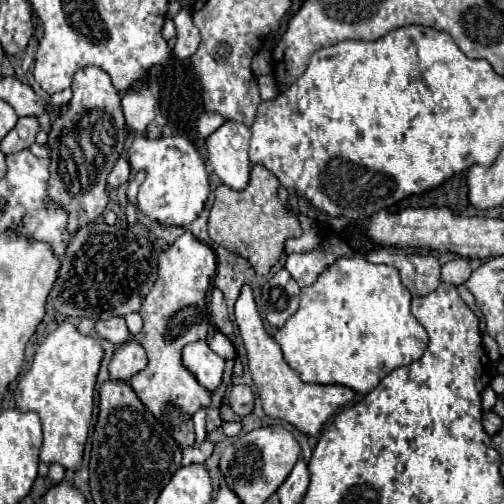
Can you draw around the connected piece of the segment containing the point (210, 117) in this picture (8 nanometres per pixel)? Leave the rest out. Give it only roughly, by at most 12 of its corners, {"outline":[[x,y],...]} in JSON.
{"outline":[[204,112],[196,124],[198,136],[208,138],[224,118],[216,112]]}

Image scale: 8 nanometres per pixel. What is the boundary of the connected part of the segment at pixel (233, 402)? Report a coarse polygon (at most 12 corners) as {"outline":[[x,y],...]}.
{"outline":[[246,384],[232,386],[228,404],[238,416],[254,408],[254,394]]}

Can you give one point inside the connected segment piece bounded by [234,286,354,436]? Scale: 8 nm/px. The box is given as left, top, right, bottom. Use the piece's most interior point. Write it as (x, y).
(307, 407)

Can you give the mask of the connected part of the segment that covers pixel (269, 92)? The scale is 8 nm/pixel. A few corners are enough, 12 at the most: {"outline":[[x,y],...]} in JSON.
{"outline":[[260,76],[262,100],[278,94],[276,80],[272,76]]}

